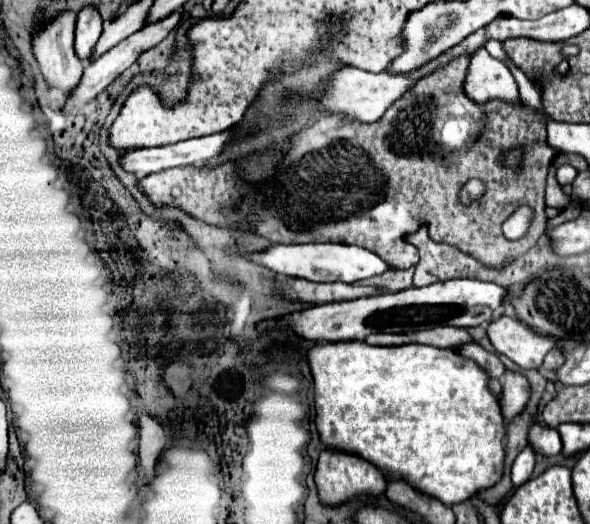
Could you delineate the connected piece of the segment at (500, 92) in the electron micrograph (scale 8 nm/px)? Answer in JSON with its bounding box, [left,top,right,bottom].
[465,47,521,105]

